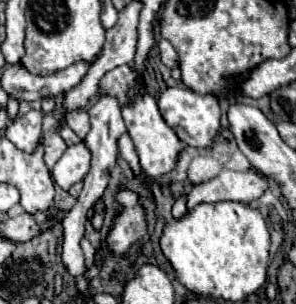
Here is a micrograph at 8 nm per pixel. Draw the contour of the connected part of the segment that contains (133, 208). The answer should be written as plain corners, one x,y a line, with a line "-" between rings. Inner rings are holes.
120,191
118,201
122,203
122,211
108,233
108,245
116,255
124,255
126,249
146,233
146,219
136,193

